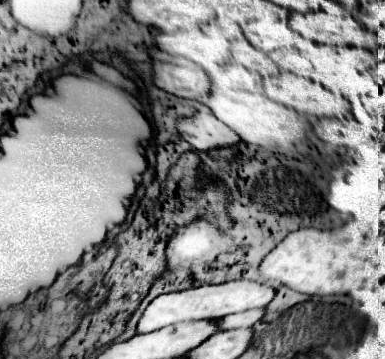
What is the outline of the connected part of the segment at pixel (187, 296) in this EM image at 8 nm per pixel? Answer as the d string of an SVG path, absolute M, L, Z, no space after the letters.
M228 281L220 285L202 285L196 289L184 289L174 293L158 295L142 313L136 331L138 333L152 333L156 329L180 323L180 321L200 321L200 319L220 319L230 313L240 313L246 309L266 307L272 301L274 289L270 285L254 283L254 281Z

